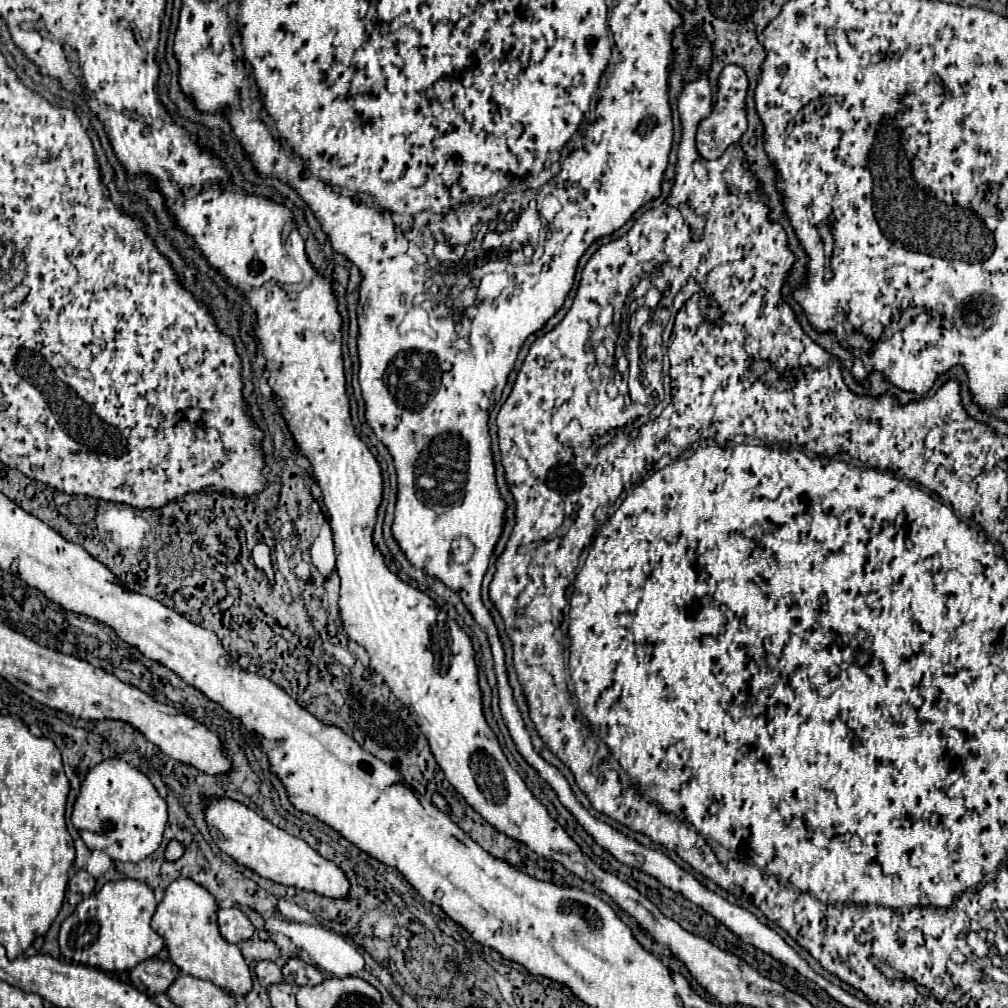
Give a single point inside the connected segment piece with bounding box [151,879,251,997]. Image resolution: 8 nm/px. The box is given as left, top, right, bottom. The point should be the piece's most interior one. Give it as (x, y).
(187, 917)

